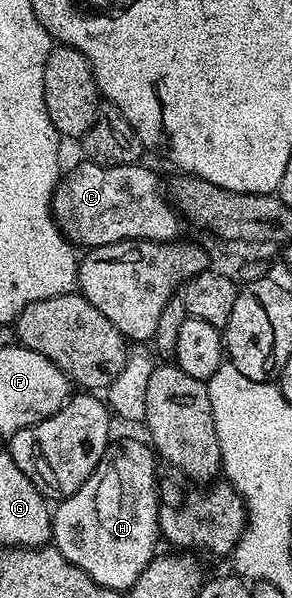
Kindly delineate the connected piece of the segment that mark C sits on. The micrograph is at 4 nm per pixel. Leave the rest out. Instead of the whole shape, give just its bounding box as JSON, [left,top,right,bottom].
[53,162,183,249]

